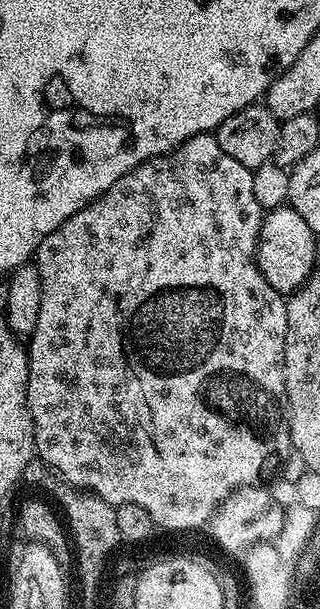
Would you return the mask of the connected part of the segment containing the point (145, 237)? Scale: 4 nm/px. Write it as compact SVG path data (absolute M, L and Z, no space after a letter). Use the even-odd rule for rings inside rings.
M204 134L204 135L202 135L202 136L194 136L194 137L193 137L193 138L189 138L189 139L188 139L188 140L187 140L187 141L185 141L185 143L183 143L183 144L182 144L182 145L181 145L181 146L177 146L177 147L176 147L176 148L175 148L175 151L174 151L174 152L169 152L169 153L167 153L167 155L165 155L165 156L155 156L155 157L153 157L153 159L151 159L151 160L146 160L146 161L145 161L145 163L143 163L143 164L142 164L142 165L141 165L141 166L137 166L137 167L136 167L136 168L134 168L134 169L133 169L133 170L129 170L129 174L125 174L125 175L124 175L124 176L122 176L122 177L121 177L121 178L117 178L117 182L113 182L113 186L109 186L109 190L105 190L105 194L101 194L101 195L100 195L100 196L99 196L99 197L98 197L98 198L97 198L97 199L95 199L95 200L94 200L94 201L93 201L93 202L92 202L92 204L90 204L90 205L89 205L89 206L85 206L85 207L84 207L84 208L82 208L82 209L81 209L81 210L77 210L77 214L73 214L73 218L69 218L69 219L68 219L68 220L66 220L66 221L65 221L65 222L61 222L61 226L57 226L57 230L53 230L53 234L49 234L49 235L48 235L48 236L46 236L46 238L45 238L45 239L43 239L43 241L42 241L42 242L41 242L41 243L39 243L39 249L37 249L37 251L36 251L36 252L35 252L35 255L34 255L34 257L33 257L33 263L34 263L34 266L35 266L35 268L36 268L36 269L37 269L37 271L38 271L38 272L39 272L39 277L40 277L40 278L42 278L42 280L43 280L43 281L42 281L42 282L41 282L41 314L37 314L37 330L36 330L36 331L35 331L35 332L34 332L34 333L33 333L33 334L32 334L32 335L31 335L31 336L30 336L30 337L29 337L29 355L28 355L28 357L27 357L27 365L28 365L28 366L29 366L29 378L28 378L28 379L27 379L27 405L28 405L28 406L29 406L29 410L30 410L30 411L31 411L31 421L33 421L33 423L34 423L34 424L35 424L35 450L36 450L36 453L37 453L37 456L38 456L38 459L41 459L41 460L43 460L43 461L44 461L44 463L46 463L46 464L47 464L47 465L48 465L48 467L50 467L50 468L52 468L52 469L54 469L54 470L55 470L55 472L57 472L57 473L58 473L58 474L59 474L59 475L60 475L60 476L62 476L62 477L63 477L63 479L64 479L64 480L66 480L66 481L67 481L67 483L68 483L68 484L74 484L74 485L75 485L75 487L77 487L77 488L81 488L81 489L84 489L84 490L86 490L86 491L88 491L88 492L93 492L93 493L95 493L95 495L97 495L97 496L99 496L99 497L101 497L101 498L102 498L102 500L108 500L108 502L110 502L110 504L111 504L111 505L114 505L114 506L118 506L118 505L121 505L121 504L132 504L132 505L133 505L133 506L141 506L141 510L150 510L150 511L151 511L151 513L154 513L154 516L155 516L155 519L157 519L157 520L158 520L158 521L162 521L162 523L163 523L163 524L167 524L167 525L171 525L171 527L187 527L187 526L188 526L188 525L192 525L192 524L200 524L200 521L203 521L203 520L204 520L204 517L206 517L206 516L208 516L208 514L209 514L209 512L214 512L214 513L215 513L215 512L216 512L216 510L217 510L217 509L218 509L218 508L219 508L219 507L220 507L220 505L221 505L221 504L223 504L223 502L224 502L224 500L225 500L225 498L227 498L227 497L229 497L229 496L231 496L231 495L232 495L232 493L234 493L234 492L235 492L235 491L236 491L236 490L237 490L237 489L239 489L239 488L249 488L249 487L254 487L254 486L255 486L255 485L258 485L258 484L259 484L259 483L260 483L260 482L261 482L261 481L262 481L262 480L260 480L260 478L261 478L261 474L262 474L262 472L263 472L263 471L265 471L265 470L266 470L266 469L267 469L267 470L271 470L271 469L273 469L273 468L274 468L274 466L275 466L275 465L276 465L276 466L275 466L275 469L276 469L276 467L278 467L278 466L279 466L279 465L282 465L282 464L283 464L283 462L284 462L284 460L285 460L285 459L286 459L286 457L288 457L288 455L289 455L289 454L290 454L290 452L292 452L292 450L293 450L293 449L292 449L292 447L291 447L291 432L290 432L290 431L289 431L289 430L288 430L288 420L287 420L287 409L286 409L286 405L287 405L287 391L286 391L286 390L285 390L285 380L284 380L284 350L285 350L285 334L286 334L286 333L287 333L287 302L286 302L286 299L285 299L285 297L283 297L283 295L282 295L282 294L280 294L280 292L278 292L278 291L277 291L277 290L273 290L273 286L269 286L269 282L265 282L265 278L264 278L264 277L263 277L263 275L262 275L262 274L261 274L261 270L260 270L260 269L259 269L259 267L258 267L258 266L257 266L257 262L256 262L256 261L255 261L255 247L256 247L256 246L257 246L257 242L258 242L258 241L259 241L259 231L260 231L260 230L261 230L261 226L262 226L262 225L263 225L263 217L264 217L264 215L265 215L265 211L264 211L264 209L263 209L263 208L262 208L262 207L261 207L261 206L260 206L260 205L259 205L259 204L258 204L258 202L257 202L257 199L256 199L256 195L255 195L255 193L254 193L254 190L253 190L253 182L254 182L254 171L252 171L252 169L250 169L250 168L246 168L246 167L245 167L245 166L241 166L241 162L237 162L237 158L233 158L233 157L231 157L231 156L230 156L230 154L225 154L225 150L221 150L221 146L217 146L217 142L216 142L216 141L215 141L215 138L214 138L214 135L211 135L211 134ZM120 354L125 354L125 356L127 356L127 360L129 360L129 362L131 362L131 366L133 366L133 370L135 370L135 374L137 374L137 376L139 376L139 382L141 382L141 388L143 388L143 392L145 392L145 396L147 396L147 400L161 400L161 406L163 406L163 420L161 420L161 422L159 422L159 420L155 420L155 418L153 418L153 424L171 424L171 438L163 438L163 436L161 436L161 438L154 438L154 437L153 437L153 433L154 433L154 432L157 432L157 434L159 434L159 428L157 428L157 430L155 430L155 428L153 428L153 426L149 426L149 428L147 428L147 430L143 430L143 428L139 428L139 426L137 426L137 428L135 428L135 426L125 426L125 424L127 424L127 420L123 420L123 416L121 416L121 428L123 428L123 432L121 432L121 434L119 434L119 412L127 412L127 408L123 408L123 396L121 396L121 368L119 368L119 366L121 366L121 362L119 362L119 360L120 360Z

